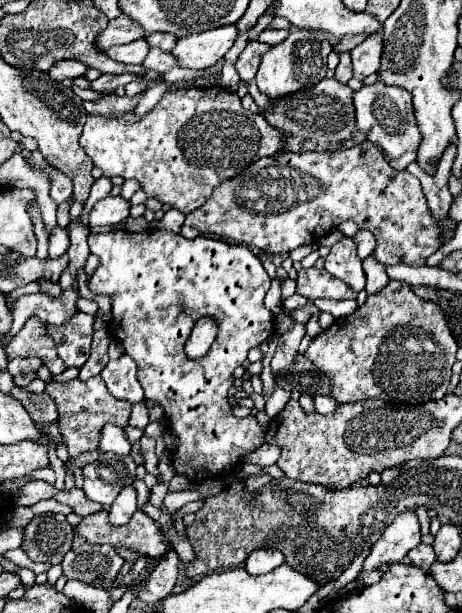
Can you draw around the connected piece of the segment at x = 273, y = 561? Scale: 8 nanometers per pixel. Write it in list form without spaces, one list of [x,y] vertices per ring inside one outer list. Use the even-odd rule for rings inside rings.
[[[260,548],[260,550],[254,550],[254,552],[248,556],[248,560],[246,560],[246,570],[248,570],[252,576],[260,576],[260,574],[266,574],[266,572],[278,568],[280,564],[284,564],[282,552],[270,550],[270,548]]]

